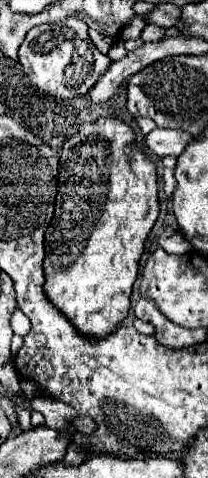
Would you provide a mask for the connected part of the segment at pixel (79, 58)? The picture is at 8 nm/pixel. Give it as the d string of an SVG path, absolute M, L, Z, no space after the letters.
M68 17L60 23L44 23L30 29L20 45L20 63L32 85L42 89L46 95L72 99L84 95L96 83L96 79L108 69L110 59L90 43L88 25L82 19Z

